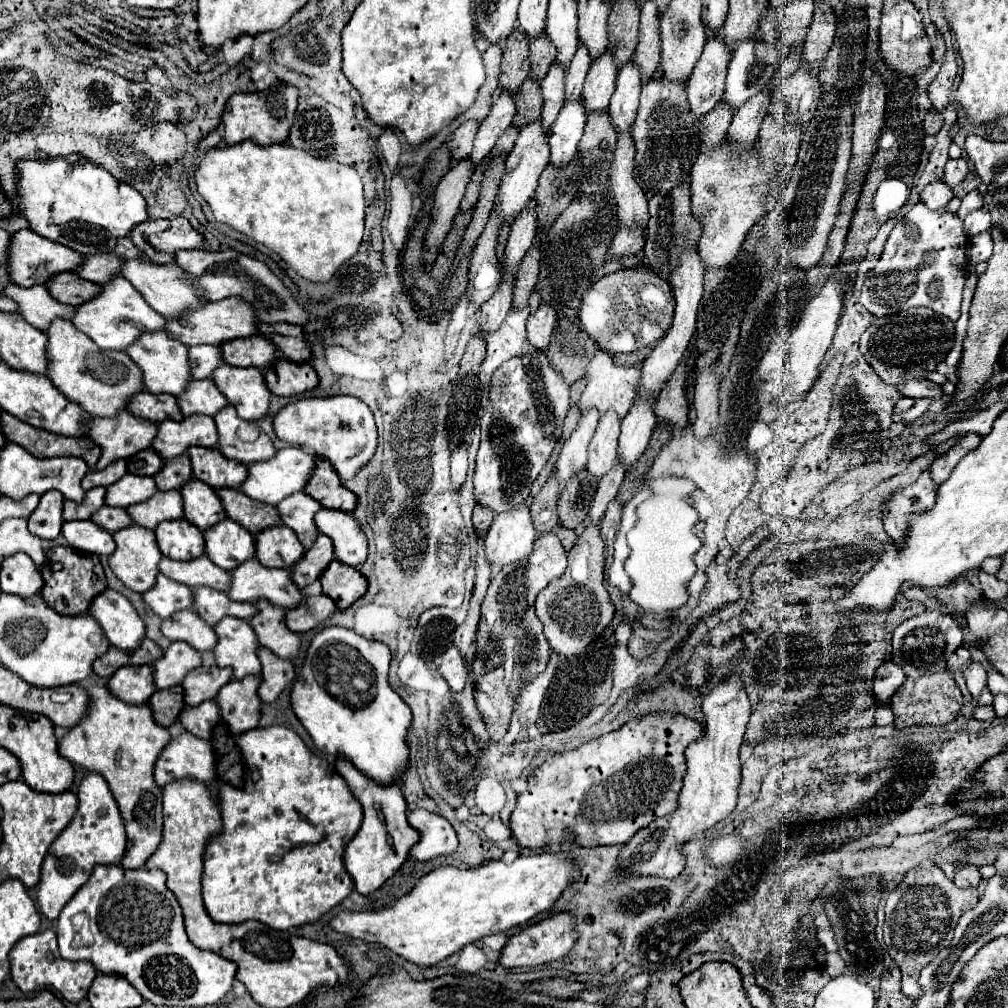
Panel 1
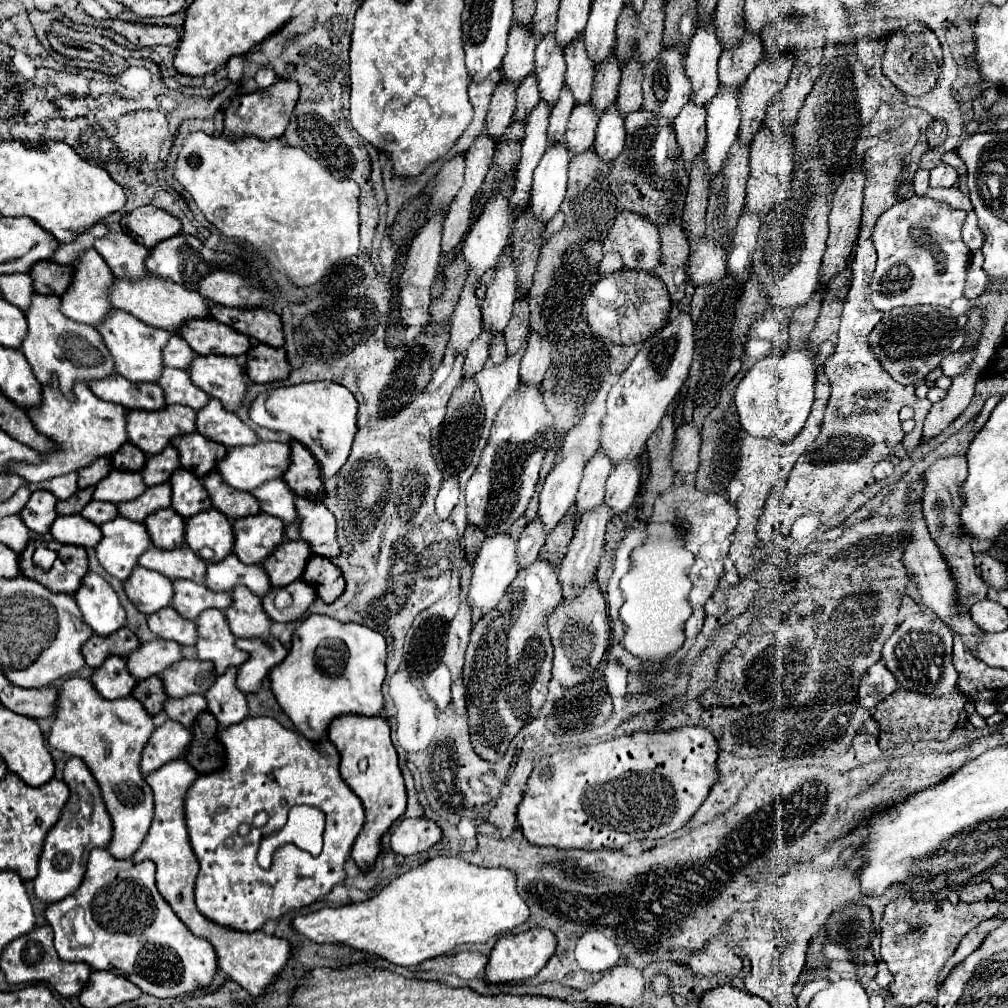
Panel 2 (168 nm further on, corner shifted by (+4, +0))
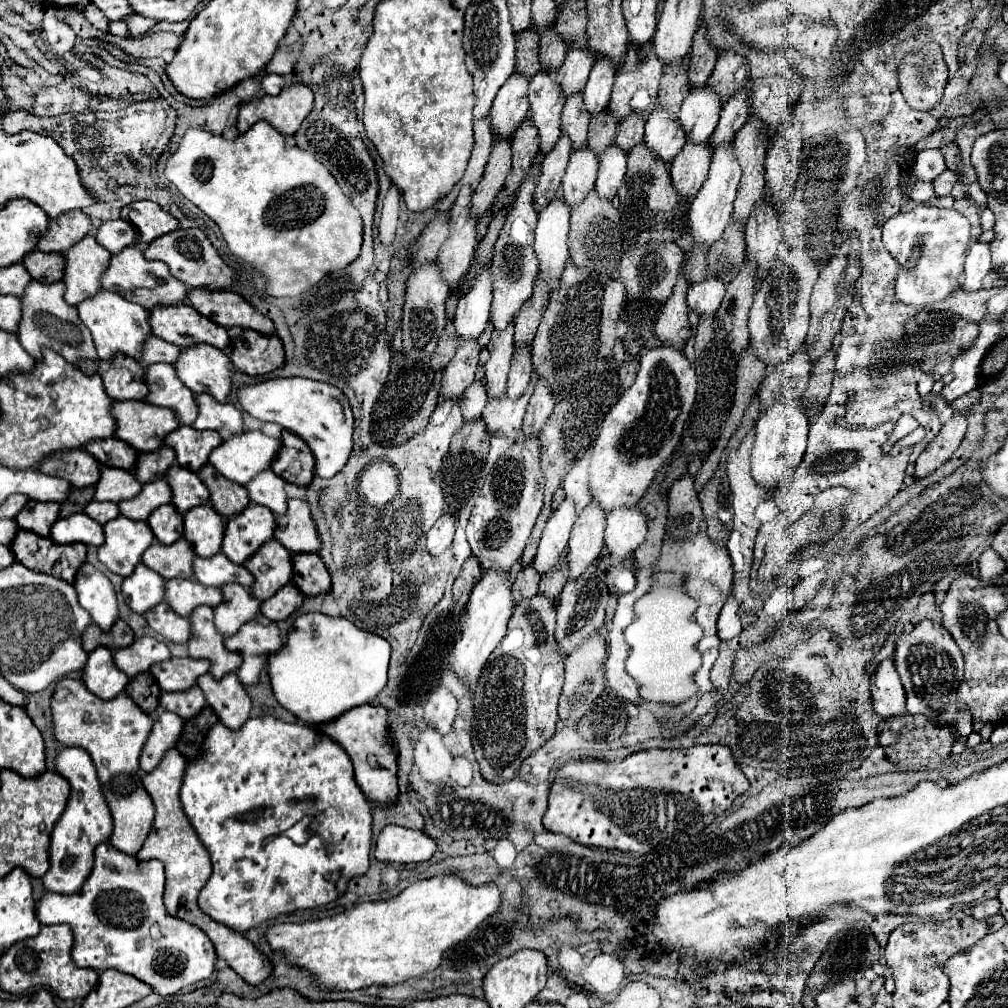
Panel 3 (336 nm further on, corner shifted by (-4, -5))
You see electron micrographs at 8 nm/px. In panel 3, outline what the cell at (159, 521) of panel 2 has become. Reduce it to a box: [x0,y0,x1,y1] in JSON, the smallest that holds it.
[147,503,183,545]

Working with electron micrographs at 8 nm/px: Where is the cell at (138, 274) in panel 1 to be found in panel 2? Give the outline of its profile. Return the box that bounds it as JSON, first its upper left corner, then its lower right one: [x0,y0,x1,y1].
[95,232,149,280]

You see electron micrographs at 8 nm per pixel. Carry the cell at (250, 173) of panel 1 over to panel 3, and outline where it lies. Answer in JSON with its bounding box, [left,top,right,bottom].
[165,121,363,297]

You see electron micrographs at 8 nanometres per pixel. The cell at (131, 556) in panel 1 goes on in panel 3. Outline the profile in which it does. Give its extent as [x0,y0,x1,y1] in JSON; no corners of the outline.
[99,515,155,577]

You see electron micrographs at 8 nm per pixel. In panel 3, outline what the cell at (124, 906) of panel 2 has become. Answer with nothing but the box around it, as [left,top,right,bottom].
[35,843,217,997]

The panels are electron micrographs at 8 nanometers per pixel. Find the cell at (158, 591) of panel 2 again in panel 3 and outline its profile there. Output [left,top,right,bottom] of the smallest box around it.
[121,563,165,613]

